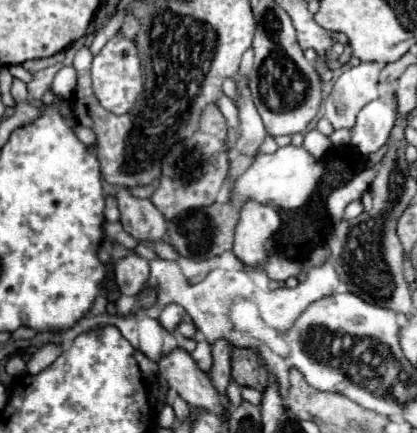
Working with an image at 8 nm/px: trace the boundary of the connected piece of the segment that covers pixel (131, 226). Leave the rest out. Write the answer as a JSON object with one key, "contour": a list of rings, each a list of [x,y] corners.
{"contour":[[[120,188],[116,200],[120,208],[120,224],[130,236],[134,236],[140,242],[164,240],[166,220],[150,200],[132,196],[128,188]]]}

